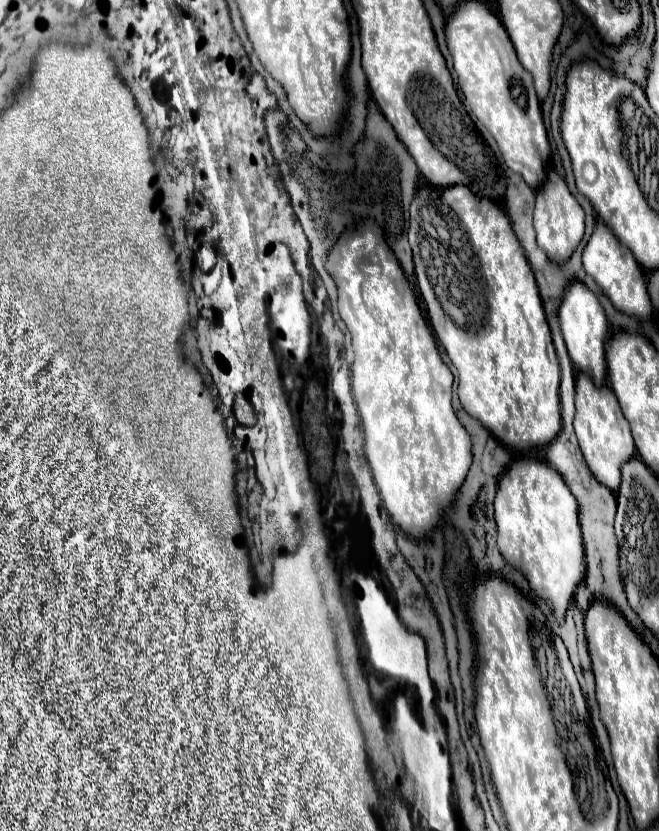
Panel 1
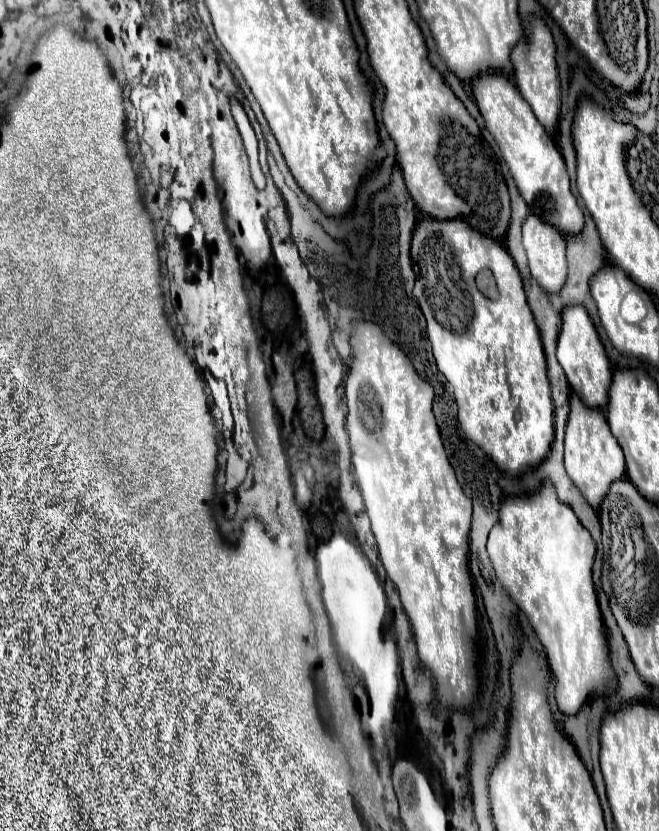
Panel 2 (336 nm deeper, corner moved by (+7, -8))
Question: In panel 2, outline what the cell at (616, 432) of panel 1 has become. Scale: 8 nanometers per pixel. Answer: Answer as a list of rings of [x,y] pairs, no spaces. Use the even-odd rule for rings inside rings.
[[[573,394],[569,400],[569,420],[565,430],[565,470],[573,484],[585,494],[587,502],[597,510],[615,480],[625,476],[623,450],[615,436],[611,434],[605,416],[599,410],[593,410],[583,404],[583,400]]]

